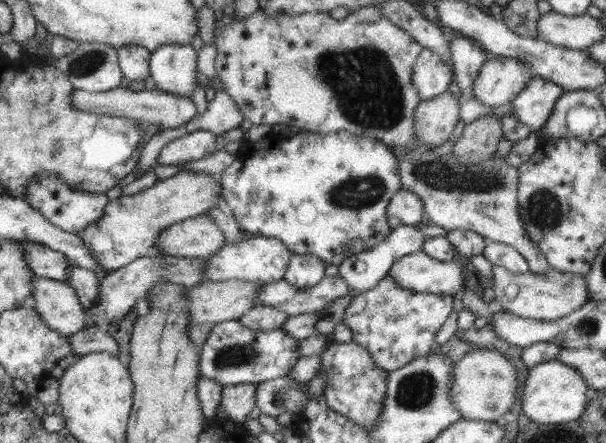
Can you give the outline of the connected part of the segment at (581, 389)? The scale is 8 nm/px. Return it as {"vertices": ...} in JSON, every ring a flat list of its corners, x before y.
{"vertices":[[551,360,529,369,518,400,521,401,523,413,537,423,567,423,583,415,585,405,589,403,587,391,589,384,581,376,581,372,559,360]]}

